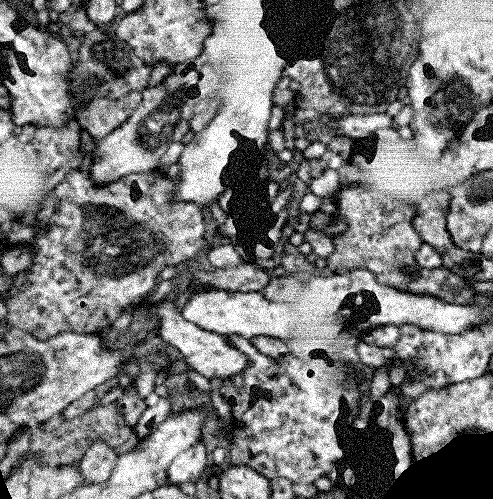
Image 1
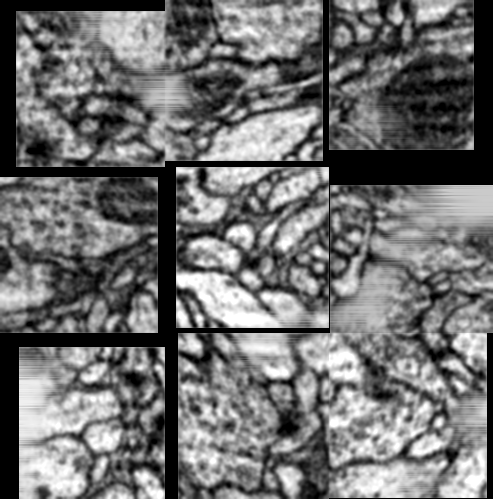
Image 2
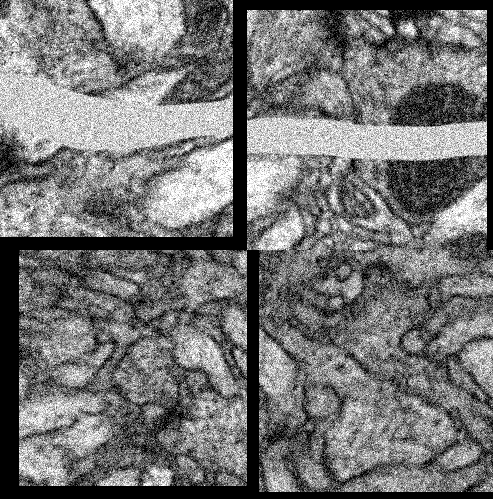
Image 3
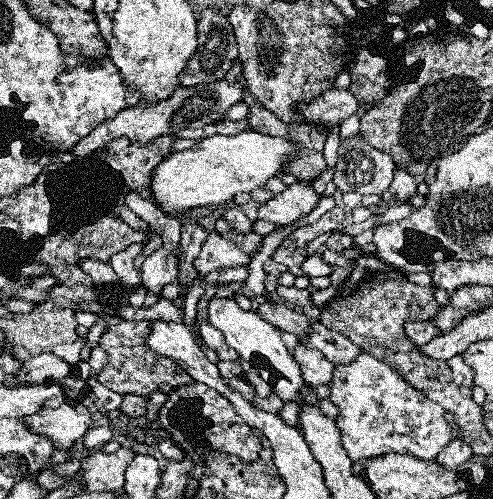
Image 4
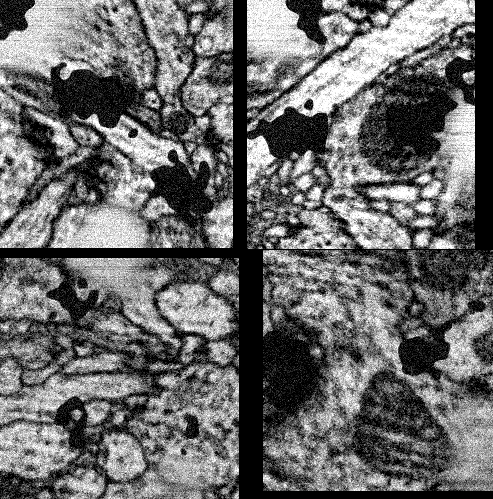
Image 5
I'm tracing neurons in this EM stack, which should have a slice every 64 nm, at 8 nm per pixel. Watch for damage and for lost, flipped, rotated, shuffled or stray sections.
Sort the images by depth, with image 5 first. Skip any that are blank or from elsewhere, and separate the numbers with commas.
5, 1, 2, 3, 4

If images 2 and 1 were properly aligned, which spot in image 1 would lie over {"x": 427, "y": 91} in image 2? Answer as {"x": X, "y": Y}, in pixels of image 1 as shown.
{"x": 359, "y": 38}

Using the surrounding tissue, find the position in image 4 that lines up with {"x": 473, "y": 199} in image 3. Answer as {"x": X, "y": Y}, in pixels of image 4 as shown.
{"x": 484, "y": 146}

